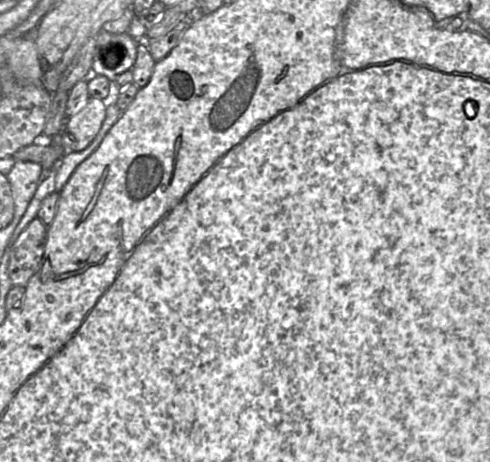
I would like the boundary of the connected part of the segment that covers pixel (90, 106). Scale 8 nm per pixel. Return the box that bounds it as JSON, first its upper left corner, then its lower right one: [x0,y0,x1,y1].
[59,97,106,152]

